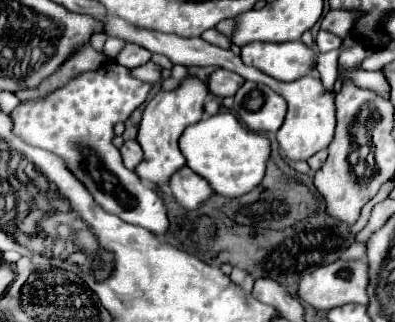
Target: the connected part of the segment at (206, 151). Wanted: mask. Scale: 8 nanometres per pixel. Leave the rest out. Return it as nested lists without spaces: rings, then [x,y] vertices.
[[[221,111],[213,117],[201,119],[197,125],[185,129],[179,141],[187,165],[213,185],[215,193],[223,197],[241,197],[253,191],[265,177],[267,159],[271,155],[271,141],[263,133],[243,127],[231,111]]]

